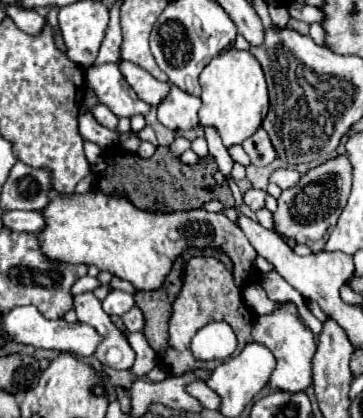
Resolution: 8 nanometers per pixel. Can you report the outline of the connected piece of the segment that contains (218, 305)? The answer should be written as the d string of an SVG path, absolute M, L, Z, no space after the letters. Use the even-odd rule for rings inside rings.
M193 257L185 269L183 289L173 303L173 315L169 321L169 349L161 359L163 367L167 367L171 375L183 375L193 369L213 370L222 363L220 360L204 363L197 361L189 351L189 343L193 335L211 321L227 321L233 327L233 333L237 335L237 353L241 353L243 347L251 343L253 313L245 307L241 299L241 289L235 285L233 275L215 257Z

